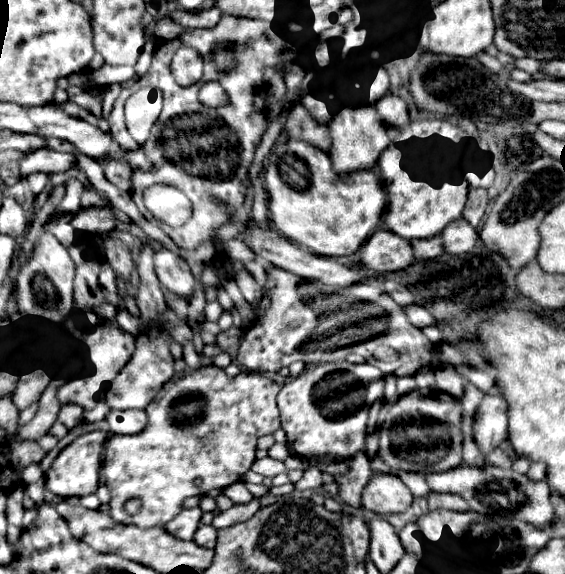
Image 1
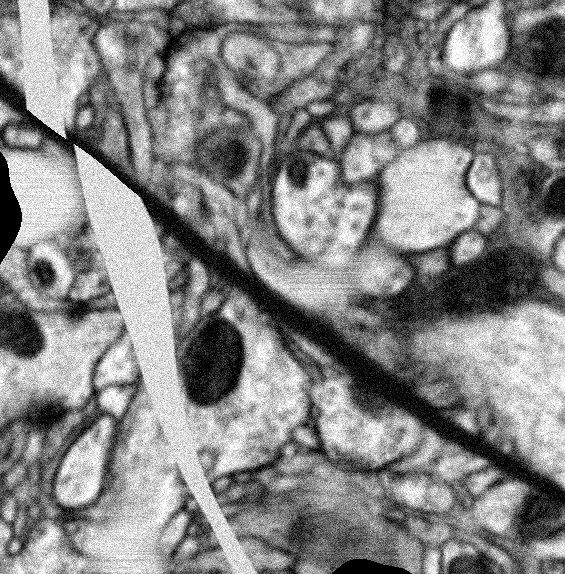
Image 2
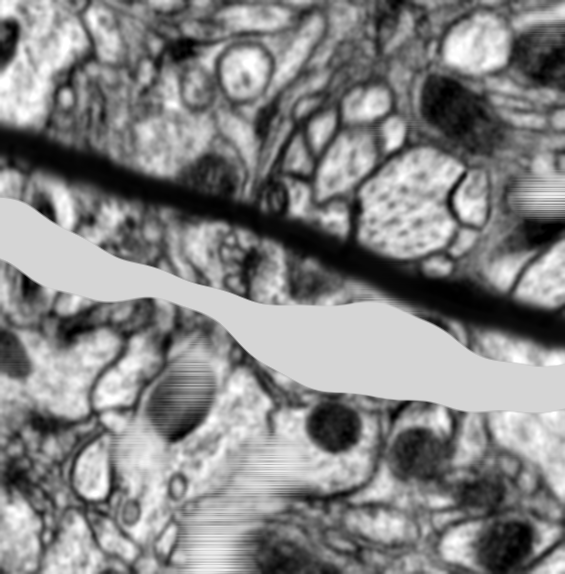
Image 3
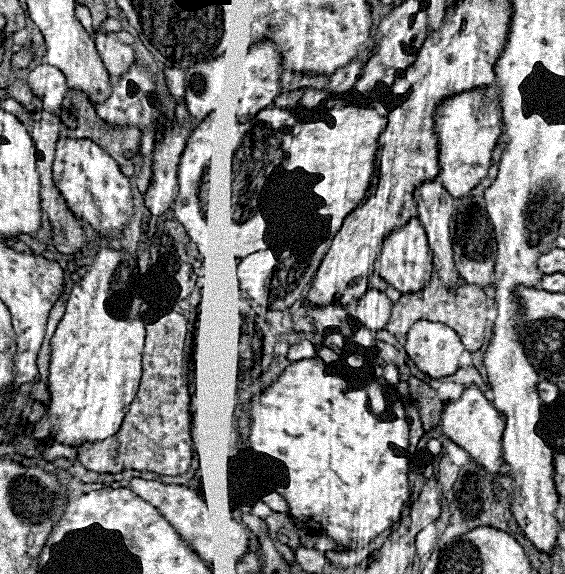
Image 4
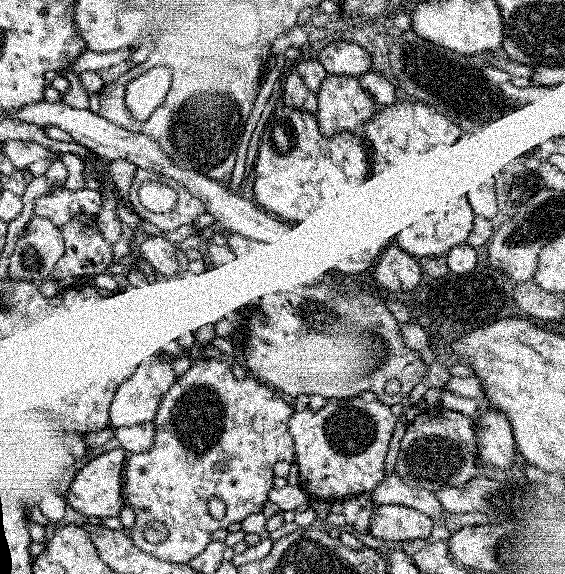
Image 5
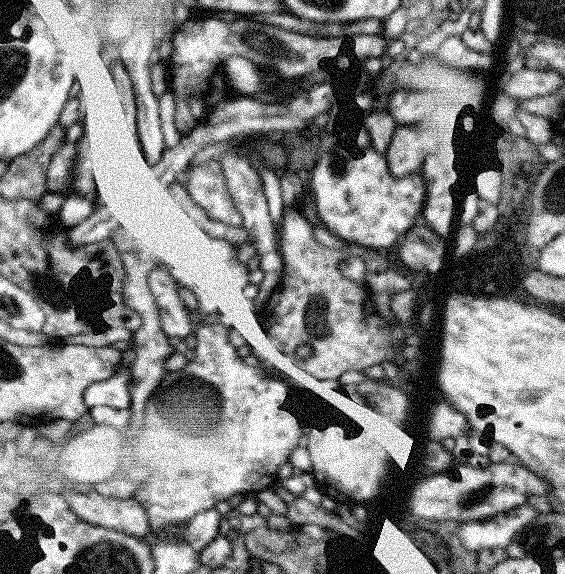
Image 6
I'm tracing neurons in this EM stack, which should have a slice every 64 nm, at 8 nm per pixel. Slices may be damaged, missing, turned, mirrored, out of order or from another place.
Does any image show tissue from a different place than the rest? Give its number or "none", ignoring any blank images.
4

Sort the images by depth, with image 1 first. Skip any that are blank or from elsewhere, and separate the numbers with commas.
1, 5, 3, 2, 6

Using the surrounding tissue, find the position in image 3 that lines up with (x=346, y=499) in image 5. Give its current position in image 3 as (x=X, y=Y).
(x=330, y=494)

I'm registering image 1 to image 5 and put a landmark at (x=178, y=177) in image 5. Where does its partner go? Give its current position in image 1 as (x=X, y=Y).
(x=185, y=186)

